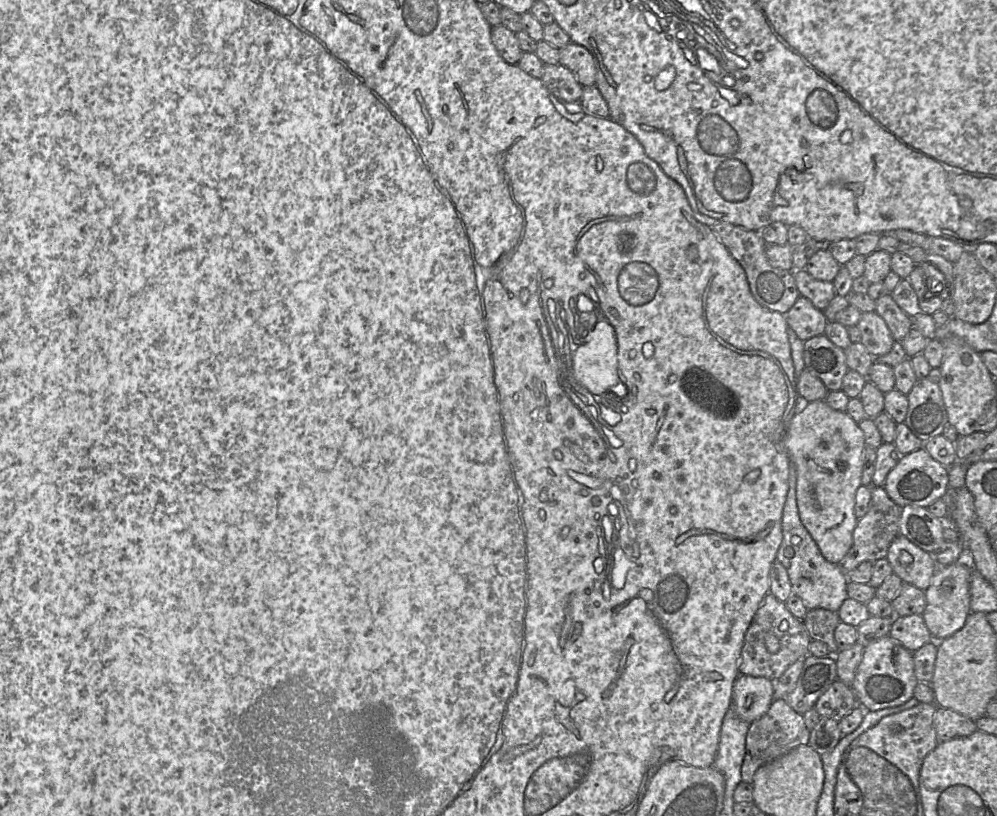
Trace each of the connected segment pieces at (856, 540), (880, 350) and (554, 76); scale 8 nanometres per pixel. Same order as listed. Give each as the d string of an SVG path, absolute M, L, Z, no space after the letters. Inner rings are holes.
M871 487L870 508L864 517L858 519L853 531L852 546L840 562L845 573L851 572L862 562L874 563L887 557L889 546L900 532L901 510L902 507L889 497L884 487Z
M875 311L862 313L856 326L861 332L861 343L872 357L881 357L891 351L895 340L883 318Z
M544 64L540 79L558 99L565 102L580 103L583 86L565 66Z

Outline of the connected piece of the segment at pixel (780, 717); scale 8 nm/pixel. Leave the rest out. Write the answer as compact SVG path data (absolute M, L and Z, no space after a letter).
M774 699L768 711L759 719L749 724L745 740L745 755L741 766L741 781L751 784L756 770L799 745L808 745L810 731L805 726L803 715L797 713L784 699Z

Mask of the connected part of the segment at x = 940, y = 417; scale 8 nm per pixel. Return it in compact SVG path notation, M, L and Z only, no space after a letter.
M928 378L917 380L907 395L908 412L904 424L923 443L942 435L948 415L939 385Z

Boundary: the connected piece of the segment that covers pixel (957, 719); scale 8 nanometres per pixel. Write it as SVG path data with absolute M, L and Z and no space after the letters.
M937 707L934 729L938 743L967 737L977 730L975 721L951 709Z

